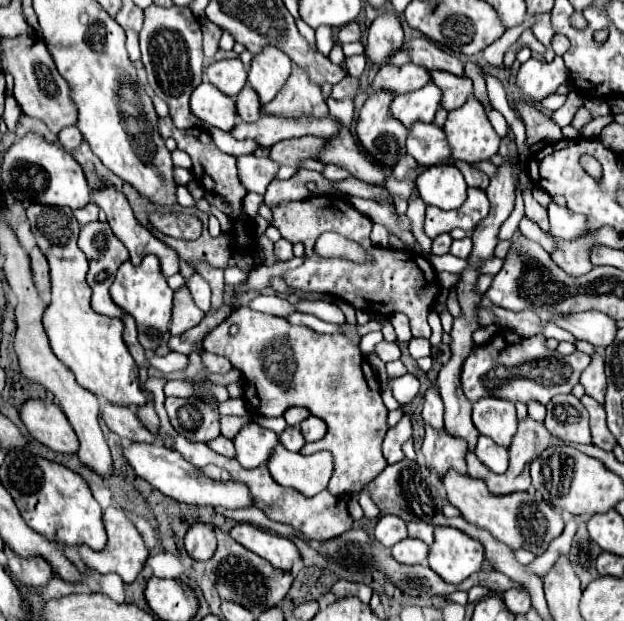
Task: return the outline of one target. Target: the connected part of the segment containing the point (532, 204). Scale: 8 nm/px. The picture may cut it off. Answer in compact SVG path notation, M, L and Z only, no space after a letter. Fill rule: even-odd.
M523 191L523 199L525 199L525 217L531 219L533 223L537 223L543 231L547 231L549 229L547 211L531 197L531 191Z

